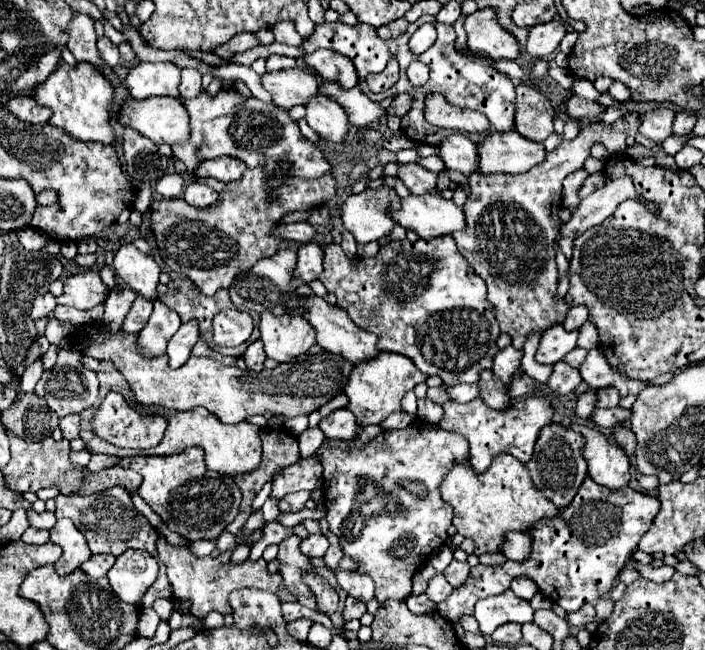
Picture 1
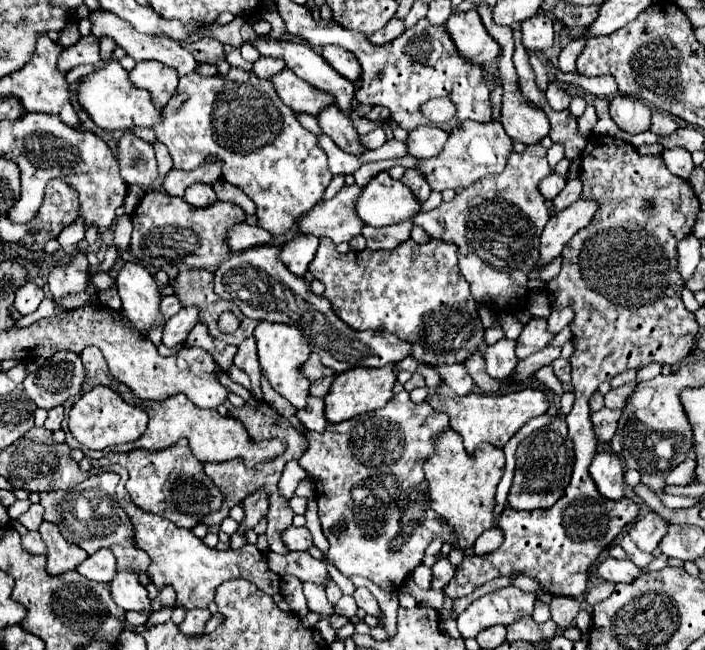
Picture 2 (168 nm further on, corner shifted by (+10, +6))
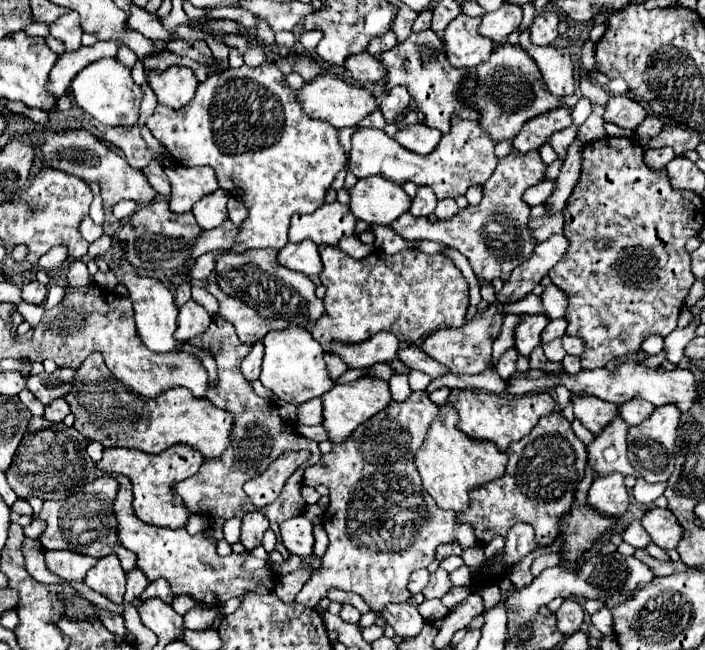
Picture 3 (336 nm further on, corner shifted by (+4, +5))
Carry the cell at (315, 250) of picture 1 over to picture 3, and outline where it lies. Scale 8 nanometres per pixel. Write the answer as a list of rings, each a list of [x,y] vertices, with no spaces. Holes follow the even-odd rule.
[[[301,241],[301,243],[287,243],[279,255],[277,255],[279,265],[299,271],[305,275],[319,275],[323,271],[323,263],[317,251],[317,245],[313,241]]]

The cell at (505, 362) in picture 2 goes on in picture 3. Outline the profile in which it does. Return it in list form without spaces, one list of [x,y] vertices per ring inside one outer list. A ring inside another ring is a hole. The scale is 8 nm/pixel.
[[[507,349],[507,351],[503,353],[503,357],[499,359],[497,367],[495,367],[501,379],[509,379],[509,377],[517,371],[515,361],[517,361],[517,351],[515,351],[515,349]]]

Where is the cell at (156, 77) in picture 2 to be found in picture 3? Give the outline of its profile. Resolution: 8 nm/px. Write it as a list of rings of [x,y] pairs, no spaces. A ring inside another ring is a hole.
[[[179,65],[169,67],[161,75],[153,73],[149,75],[147,81],[153,87],[159,103],[175,107],[175,109],[185,107],[193,99],[199,85],[193,71],[189,67],[179,67]]]

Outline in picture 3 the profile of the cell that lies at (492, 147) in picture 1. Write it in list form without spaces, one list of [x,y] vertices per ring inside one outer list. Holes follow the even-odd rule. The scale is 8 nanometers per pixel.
[[[455,119],[451,123],[451,131],[441,137],[439,145],[433,153],[421,157],[413,151],[407,151],[405,147],[399,147],[391,137],[387,137],[385,131],[379,129],[355,129],[353,135],[353,149],[349,153],[349,169],[355,173],[355,177],[371,177],[381,175],[397,185],[403,185],[407,181],[413,181],[415,185],[427,185],[435,191],[437,199],[447,197],[461,197],[467,193],[473,185],[485,185],[485,181],[493,175],[497,167],[495,157],[495,143],[487,139],[485,131],[479,127],[477,121],[461,121]]]

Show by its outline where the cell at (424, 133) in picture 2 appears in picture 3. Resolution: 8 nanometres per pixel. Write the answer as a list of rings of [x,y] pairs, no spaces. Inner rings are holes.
[[[417,123],[417,125],[405,125],[401,127],[395,137],[393,137],[399,145],[403,145],[405,149],[413,151],[413,153],[419,153],[419,155],[427,155],[431,153],[439,139],[441,139],[441,131],[439,129],[433,129],[433,127],[427,127],[423,123]]]

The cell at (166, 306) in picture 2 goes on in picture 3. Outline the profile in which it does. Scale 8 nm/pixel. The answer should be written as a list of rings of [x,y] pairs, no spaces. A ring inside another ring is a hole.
[[[183,281],[177,289],[175,289],[175,305],[181,307],[183,303],[187,303],[191,299],[191,283]]]

